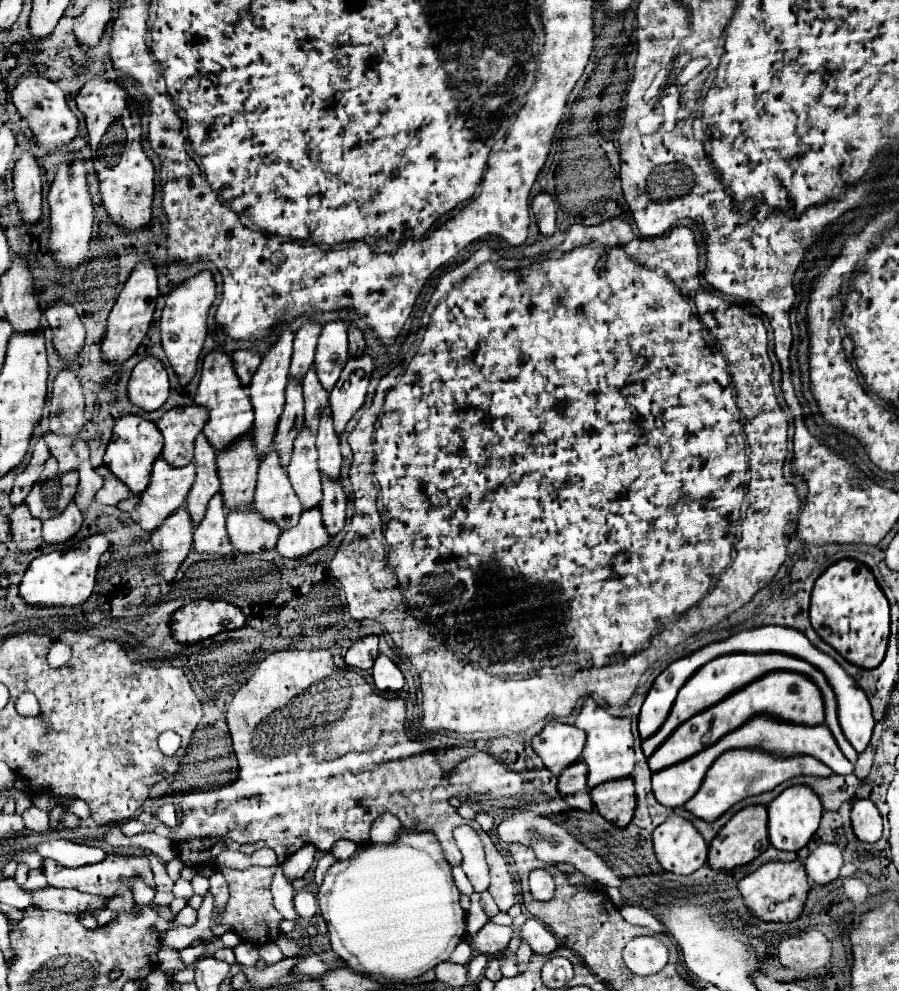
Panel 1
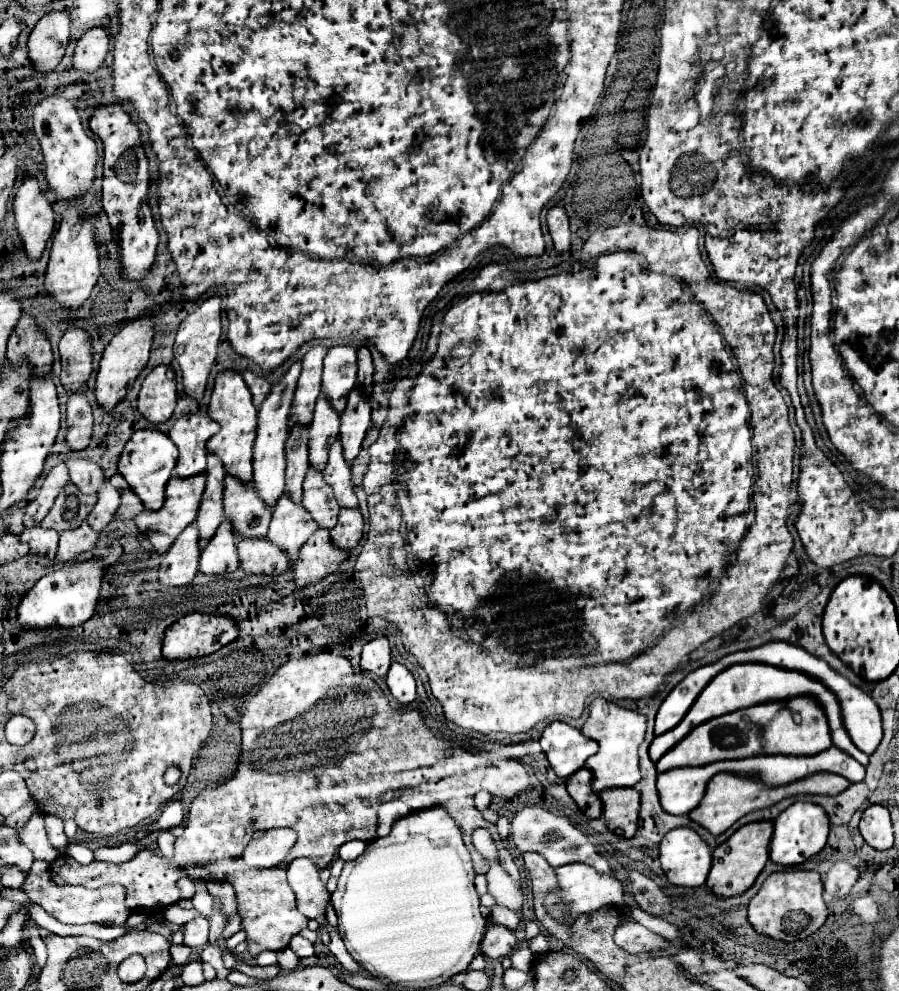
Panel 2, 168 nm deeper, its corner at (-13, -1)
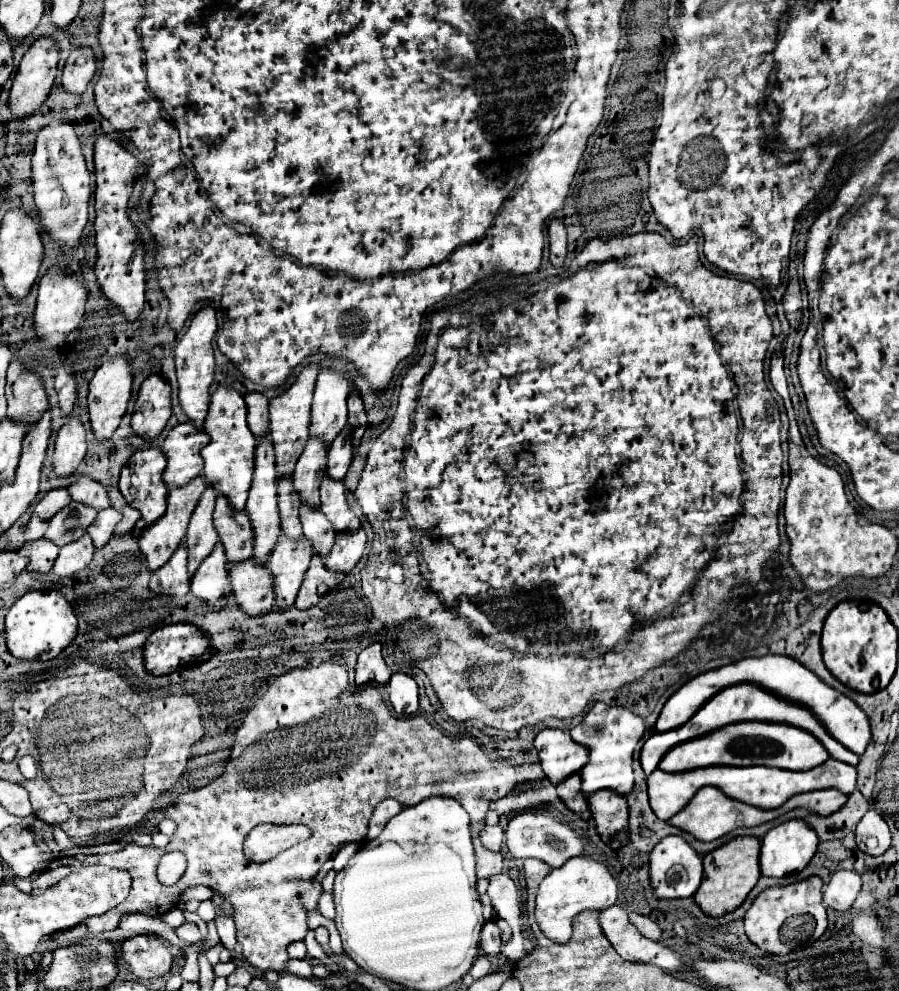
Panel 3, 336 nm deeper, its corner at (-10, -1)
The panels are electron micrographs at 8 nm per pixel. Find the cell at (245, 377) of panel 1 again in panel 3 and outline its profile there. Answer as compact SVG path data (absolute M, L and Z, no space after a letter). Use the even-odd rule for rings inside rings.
M261 393L245 395L247 423L255 437L263 439L269 433L269 399Z

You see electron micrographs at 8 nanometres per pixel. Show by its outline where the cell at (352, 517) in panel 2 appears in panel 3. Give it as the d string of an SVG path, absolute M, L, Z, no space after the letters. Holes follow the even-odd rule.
M353 531L353 535L337 535L337 541L331 549L331 553L325 559L325 567L331 571L349 573L359 559L363 557L365 549L365 531Z

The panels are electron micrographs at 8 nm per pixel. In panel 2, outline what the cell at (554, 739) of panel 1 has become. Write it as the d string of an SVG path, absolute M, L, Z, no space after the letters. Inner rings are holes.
M554 721L544 729L540 745L552 769L562 779L570 777L574 771L584 767L586 759L598 751L596 741L584 737L580 729L570 727L562 721Z

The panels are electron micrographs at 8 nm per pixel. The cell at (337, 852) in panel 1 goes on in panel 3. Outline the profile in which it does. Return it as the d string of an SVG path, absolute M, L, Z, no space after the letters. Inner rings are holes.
M349 843L349 845L345 845L335 857L333 857L333 869L339 873L345 865L347 865L347 861L357 853L357 849L359 849L359 845L355 845L355 843Z

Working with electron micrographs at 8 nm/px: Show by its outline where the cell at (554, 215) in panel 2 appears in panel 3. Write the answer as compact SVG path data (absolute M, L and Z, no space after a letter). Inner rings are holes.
M559 219L549 223L549 261L553 267L563 267L567 255L567 233Z

